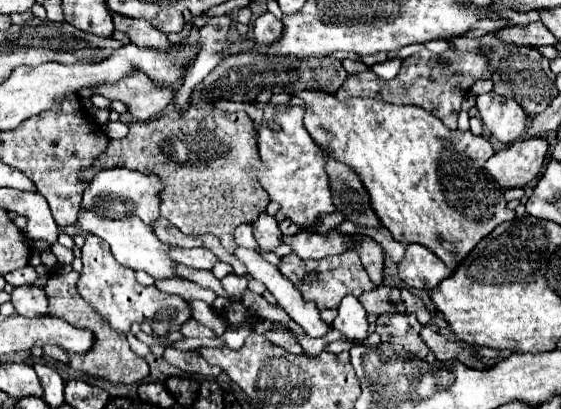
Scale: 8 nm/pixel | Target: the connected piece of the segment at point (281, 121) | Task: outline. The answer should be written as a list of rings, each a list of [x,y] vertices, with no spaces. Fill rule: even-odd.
[[[254,101],[252,105],[264,109],[262,129],[258,129],[258,147],[260,147],[260,159],[266,165],[266,171],[256,169],[256,173],[260,175],[260,183],[268,191],[270,199],[280,203],[282,213],[300,227],[310,227],[318,223],[320,215],[334,213],[330,179],[324,169],[326,157],[322,155],[322,149],[314,143],[314,139],[308,135],[308,131],[302,125],[304,107],[290,107],[288,111],[280,113],[278,107],[270,103]],[[270,119],[276,119],[276,123],[282,127],[280,133],[274,133],[268,129]]]

